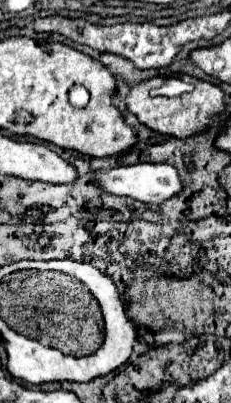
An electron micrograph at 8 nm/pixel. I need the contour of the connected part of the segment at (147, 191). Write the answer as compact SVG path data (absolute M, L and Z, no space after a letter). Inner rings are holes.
M134 164L134 166L116 166L110 170L98 170L94 174L94 184L106 190L108 194L118 194L118 196L130 196L146 204L162 204L164 200L180 194L184 190L184 184L178 176L178 170L170 164Z

